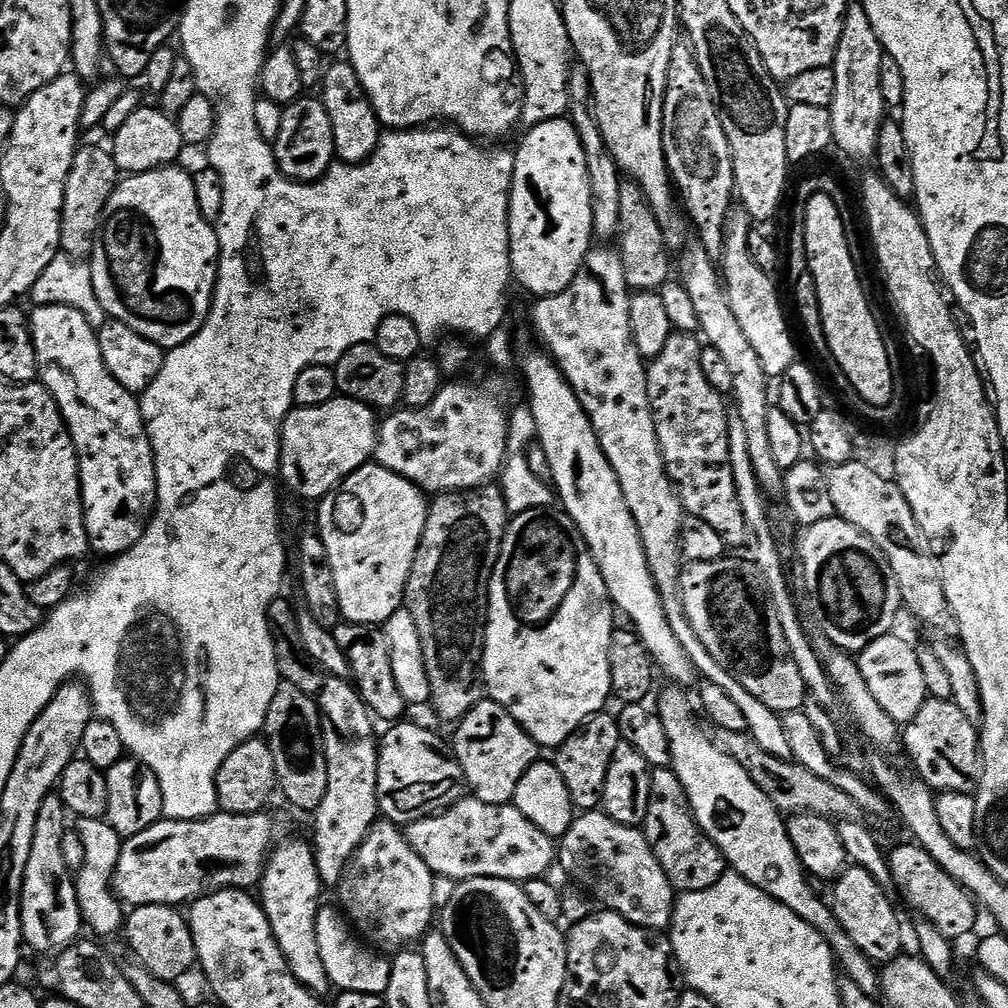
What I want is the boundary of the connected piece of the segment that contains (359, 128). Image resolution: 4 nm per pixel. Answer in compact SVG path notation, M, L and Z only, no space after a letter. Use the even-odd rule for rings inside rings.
M347 62L327 65L322 83L322 99L326 106L326 114L330 114L330 126L334 126L334 142L336 155L346 164L363 164L374 154L382 135L382 125L366 94L358 74Z

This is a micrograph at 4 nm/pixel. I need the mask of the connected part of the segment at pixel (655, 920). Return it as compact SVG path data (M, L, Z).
M588 810L573 819L570 830L558 844L558 864L564 867L564 872L572 880L577 880L579 887L597 905L607 911L617 912L631 924L646 926L648 931L656 934L667 929L672 923L672 914L676 911L677 893L672 883L666 878L658 858L652 853L643 831L640 828L631 828L625 824L614 822L603 810Z

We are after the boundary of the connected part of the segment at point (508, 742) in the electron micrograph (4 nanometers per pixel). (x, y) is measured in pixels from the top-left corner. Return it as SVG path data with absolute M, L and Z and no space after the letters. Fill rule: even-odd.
M491 698L480 700L467 715L455 725L456 752L454 759L464 772L464 779L471 795L487 804L512 804L516 798L522 774L537 763L538 746L530 734Z

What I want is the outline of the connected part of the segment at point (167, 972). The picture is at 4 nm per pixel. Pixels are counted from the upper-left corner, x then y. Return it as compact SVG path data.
M146 904L141 908L132 908L126 918L127 932L128 944L136 955L133 957L158 978L180 982L191 968L197 967L192 929L189 928L183 911L166 904Z

